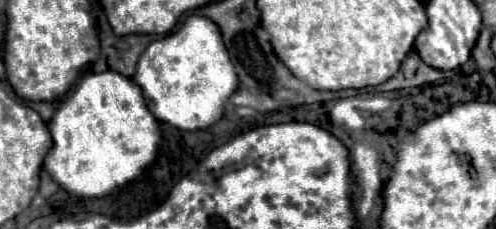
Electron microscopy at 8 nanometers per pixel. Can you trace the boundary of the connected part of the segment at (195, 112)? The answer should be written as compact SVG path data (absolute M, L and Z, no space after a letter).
M189 16L177 32L153 42L141 56L133 80L141 86L151 114L181 130L215 124L223 116L225 100L239 86L219 28L203 16Z

